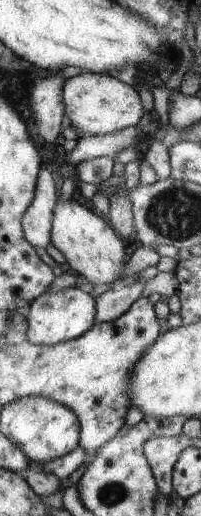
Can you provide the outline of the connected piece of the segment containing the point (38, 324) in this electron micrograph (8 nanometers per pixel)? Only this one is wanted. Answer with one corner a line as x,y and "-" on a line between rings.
75,286
43,292
26,309
27,341
35,345
52,346
81,337
88,329
91,329
91,326
95,325
95,314
95,298

